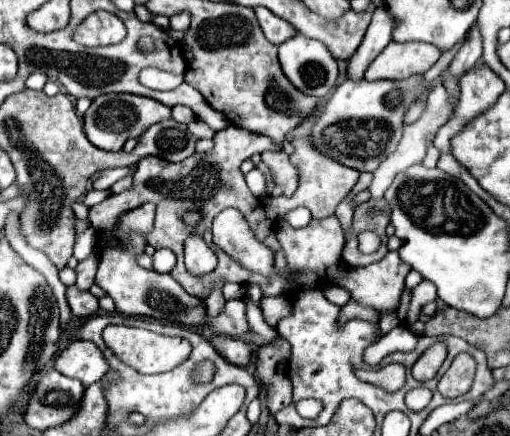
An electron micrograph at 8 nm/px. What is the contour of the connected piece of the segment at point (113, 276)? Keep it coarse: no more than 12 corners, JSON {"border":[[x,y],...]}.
{"border":[[155,205],[97,231],[95,283],[123,315],[197,327],[203,301],[143,269]]}

